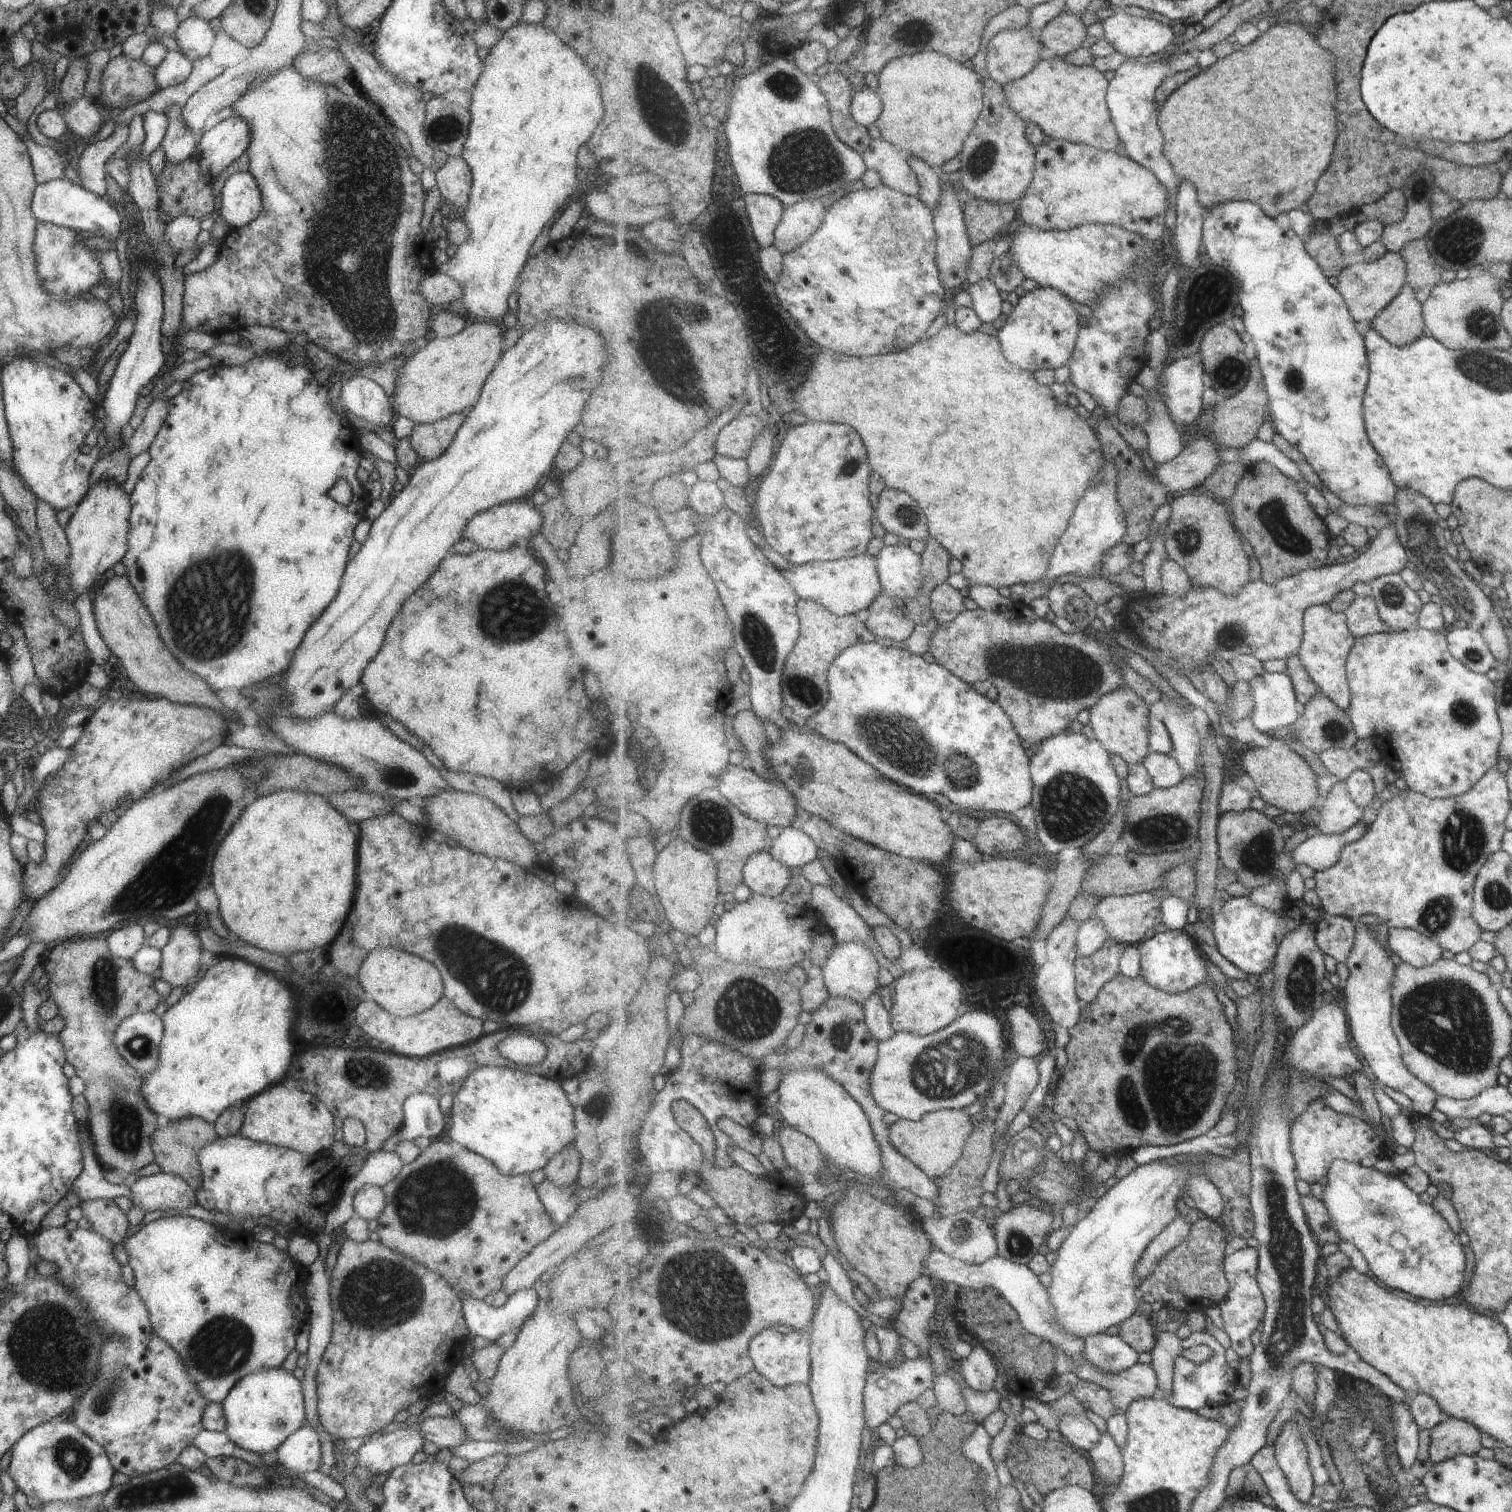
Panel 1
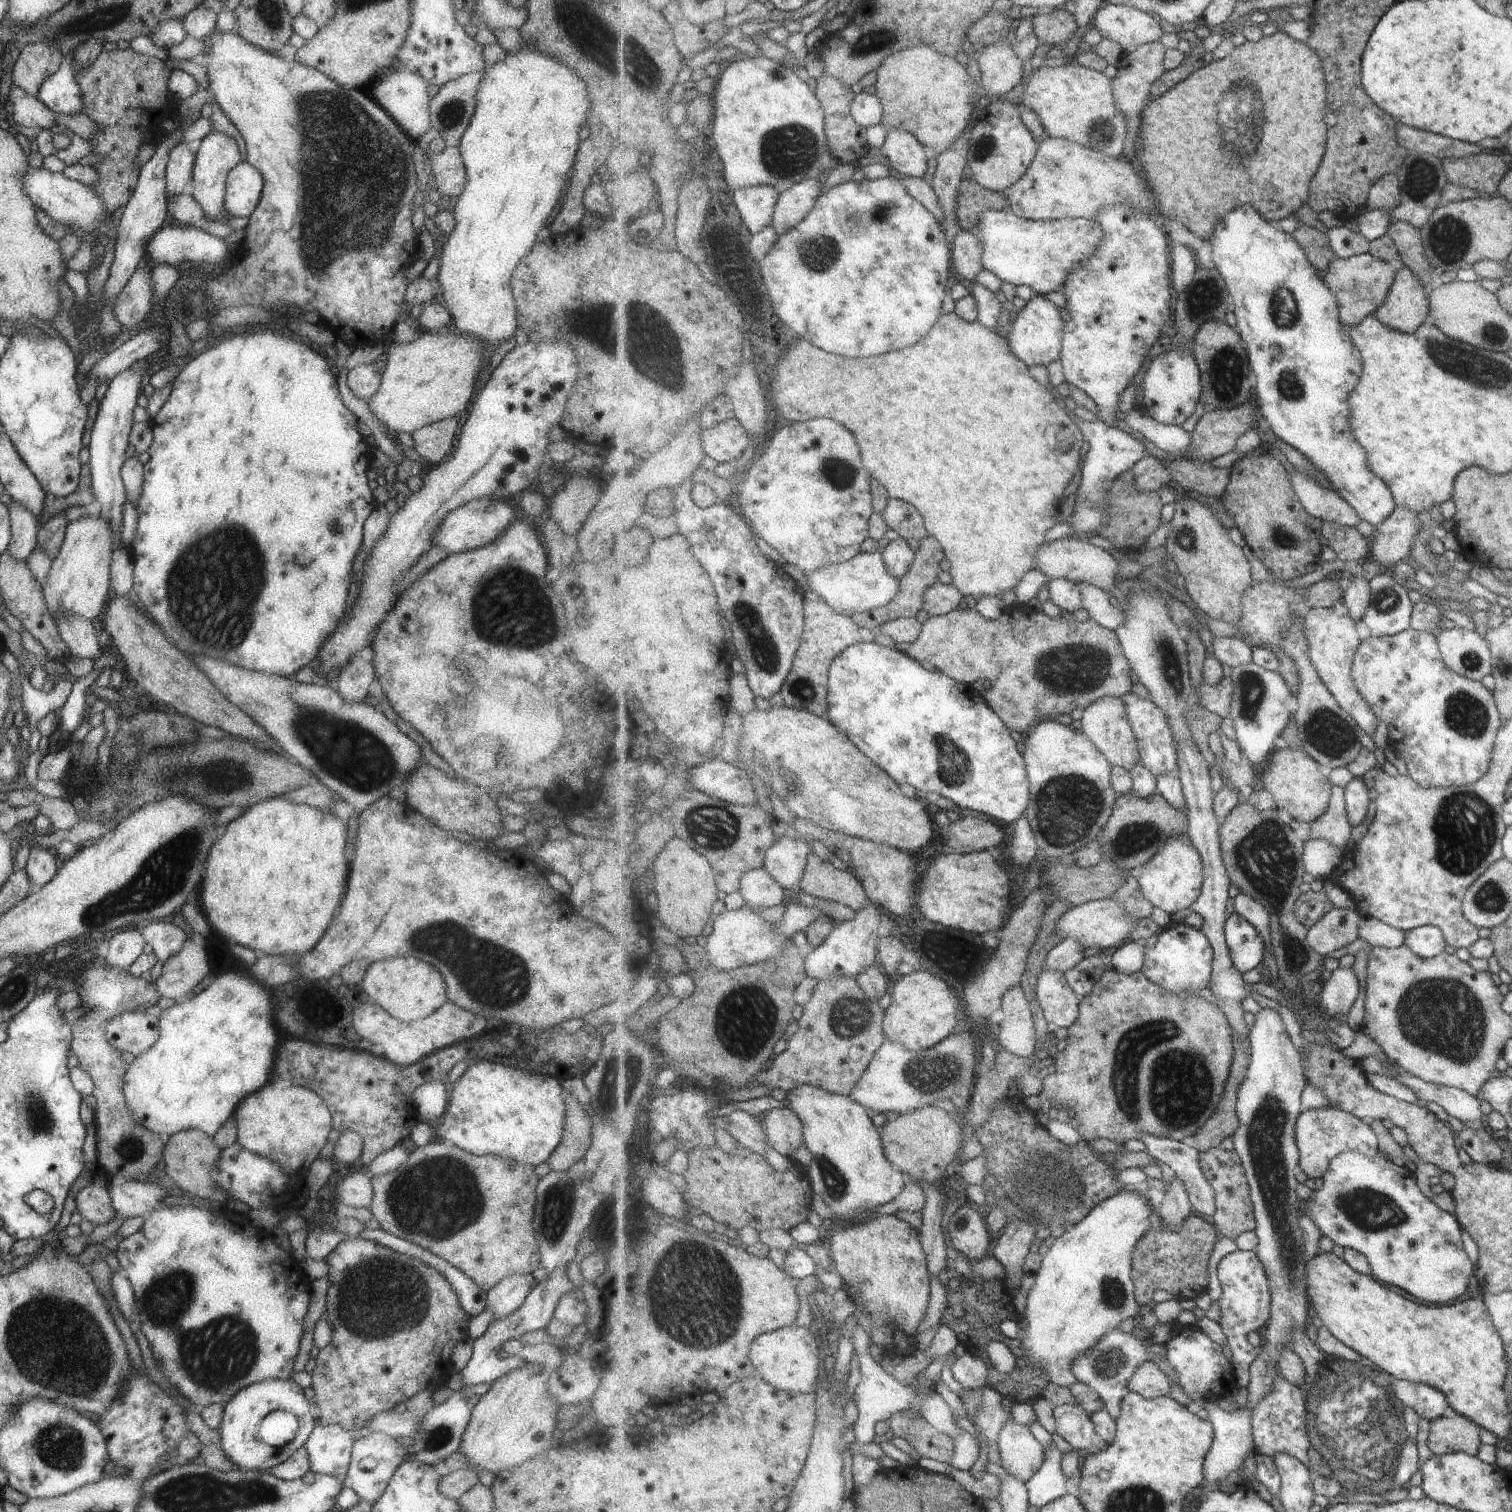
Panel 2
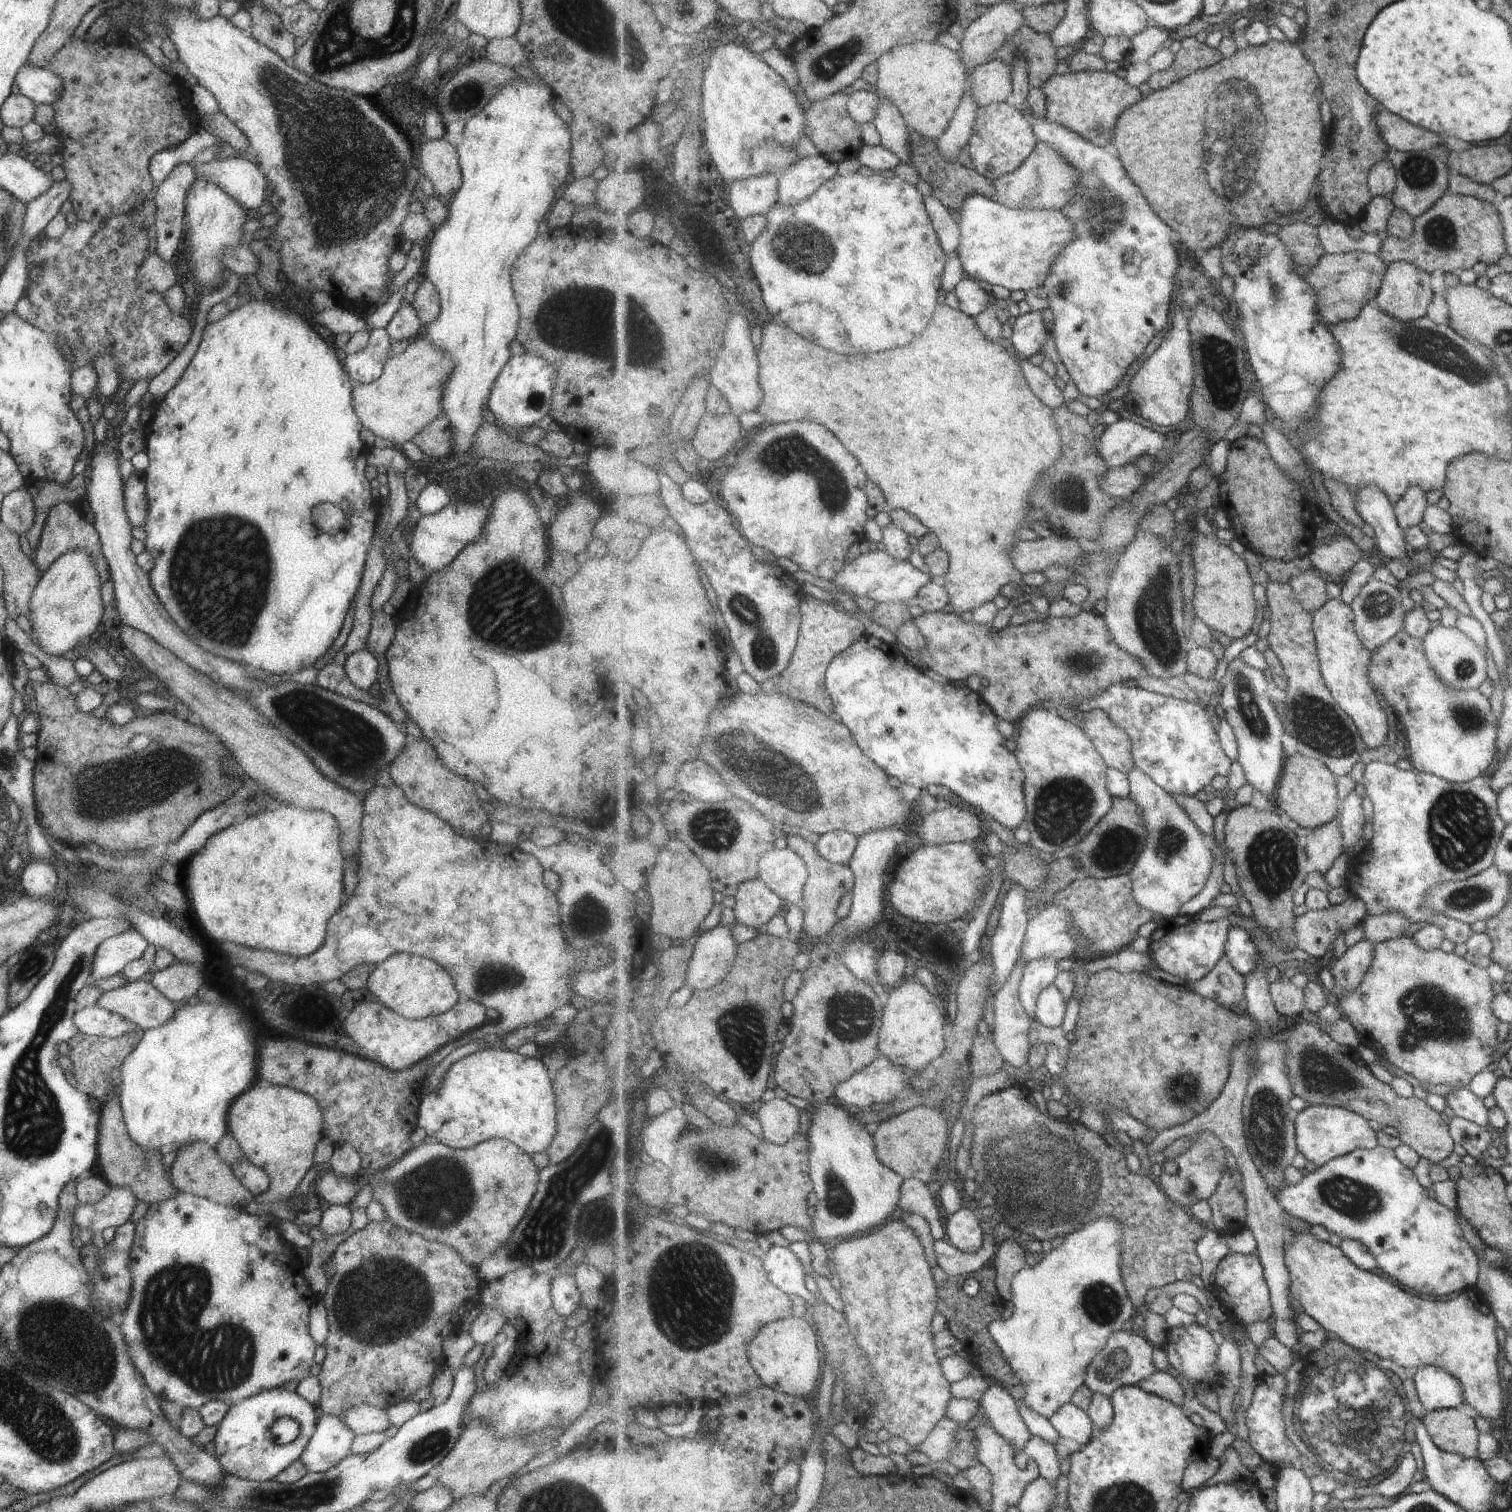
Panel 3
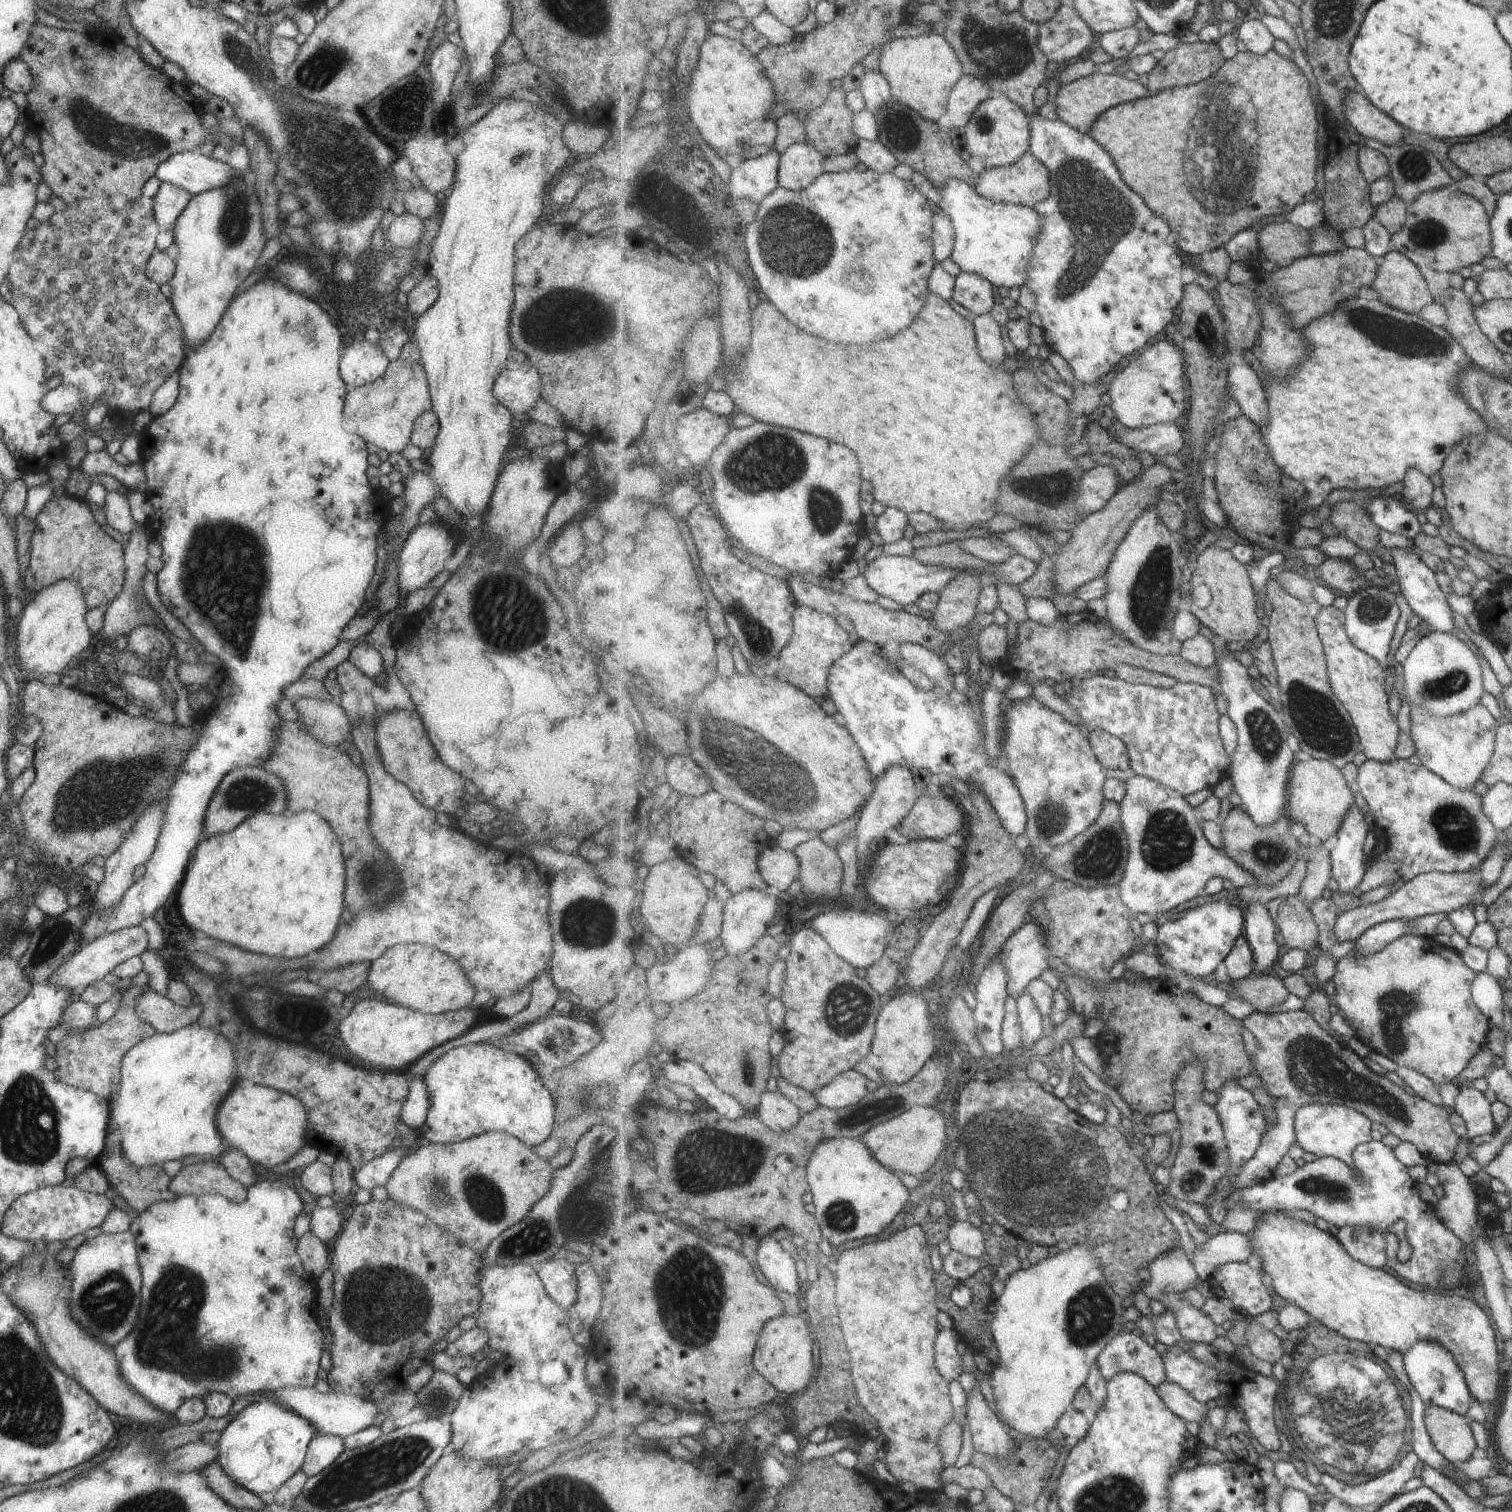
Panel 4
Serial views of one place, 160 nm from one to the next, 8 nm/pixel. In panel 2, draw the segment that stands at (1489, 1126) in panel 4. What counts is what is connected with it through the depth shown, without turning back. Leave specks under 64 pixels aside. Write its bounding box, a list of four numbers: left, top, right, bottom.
[1361,1056,1482,1123]

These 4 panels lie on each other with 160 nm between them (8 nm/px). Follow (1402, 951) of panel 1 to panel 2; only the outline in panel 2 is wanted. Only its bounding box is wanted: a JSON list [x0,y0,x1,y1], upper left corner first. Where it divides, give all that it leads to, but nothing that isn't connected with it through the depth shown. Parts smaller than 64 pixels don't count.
[1405,925,1446,959]

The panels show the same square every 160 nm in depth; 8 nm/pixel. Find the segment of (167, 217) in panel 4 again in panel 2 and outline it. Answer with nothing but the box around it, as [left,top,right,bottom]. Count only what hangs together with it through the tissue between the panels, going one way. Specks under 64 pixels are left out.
[164,140,194,198]

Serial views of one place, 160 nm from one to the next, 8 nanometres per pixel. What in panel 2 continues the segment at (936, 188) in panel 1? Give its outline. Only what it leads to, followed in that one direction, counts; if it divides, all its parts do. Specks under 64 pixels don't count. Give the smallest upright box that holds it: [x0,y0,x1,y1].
[882,130,927,178]

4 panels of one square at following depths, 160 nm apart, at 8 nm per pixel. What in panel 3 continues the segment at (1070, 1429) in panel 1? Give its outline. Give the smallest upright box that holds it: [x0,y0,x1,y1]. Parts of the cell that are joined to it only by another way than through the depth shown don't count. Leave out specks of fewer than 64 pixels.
[1049,1403,1097,1447]

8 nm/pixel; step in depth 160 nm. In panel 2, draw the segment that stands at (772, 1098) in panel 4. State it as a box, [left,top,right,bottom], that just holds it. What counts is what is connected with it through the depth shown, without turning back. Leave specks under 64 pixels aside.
[762,1106,804,1158]

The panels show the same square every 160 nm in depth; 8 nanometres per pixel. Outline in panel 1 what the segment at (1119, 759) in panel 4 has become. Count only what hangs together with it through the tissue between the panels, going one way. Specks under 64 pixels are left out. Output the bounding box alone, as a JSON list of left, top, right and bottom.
[1089,686,1150,764]

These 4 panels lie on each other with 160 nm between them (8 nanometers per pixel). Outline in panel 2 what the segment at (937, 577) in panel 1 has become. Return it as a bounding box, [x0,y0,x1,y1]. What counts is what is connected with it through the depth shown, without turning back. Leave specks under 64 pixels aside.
[897,536,946,617]

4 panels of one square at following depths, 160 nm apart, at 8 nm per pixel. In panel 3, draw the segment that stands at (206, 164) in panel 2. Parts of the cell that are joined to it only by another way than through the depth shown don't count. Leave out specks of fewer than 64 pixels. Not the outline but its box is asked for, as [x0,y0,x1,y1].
[183,177,250,289]

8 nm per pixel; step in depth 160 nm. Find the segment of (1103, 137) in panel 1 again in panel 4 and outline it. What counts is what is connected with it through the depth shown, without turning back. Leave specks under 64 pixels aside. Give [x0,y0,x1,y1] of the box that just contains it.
[1053,69,1149,135]

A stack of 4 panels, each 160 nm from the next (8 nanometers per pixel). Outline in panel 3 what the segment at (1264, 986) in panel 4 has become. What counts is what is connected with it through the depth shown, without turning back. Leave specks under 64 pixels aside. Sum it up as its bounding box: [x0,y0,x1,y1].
[1270,979,1307,1017]

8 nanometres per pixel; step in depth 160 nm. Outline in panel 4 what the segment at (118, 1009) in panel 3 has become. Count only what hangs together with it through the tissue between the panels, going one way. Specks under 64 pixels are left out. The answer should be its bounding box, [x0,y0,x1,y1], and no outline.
[134,988,197,1033]

